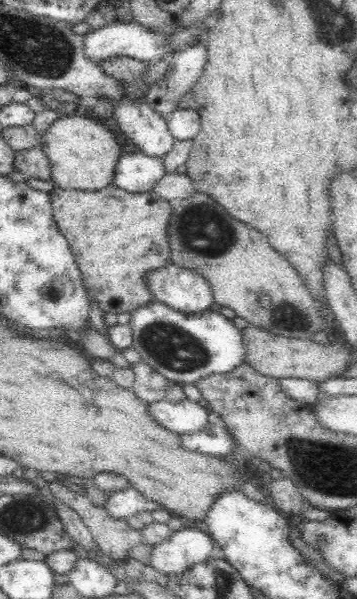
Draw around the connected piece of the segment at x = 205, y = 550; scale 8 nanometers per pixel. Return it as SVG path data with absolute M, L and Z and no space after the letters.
M204 526L183 527L152 546L149 564L166 576L179 574L194 564L205 562L211 557L211 550L213 537Z

